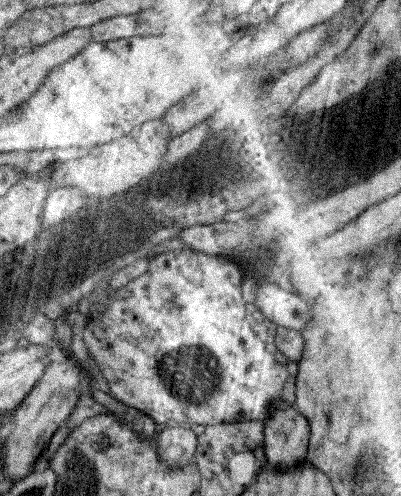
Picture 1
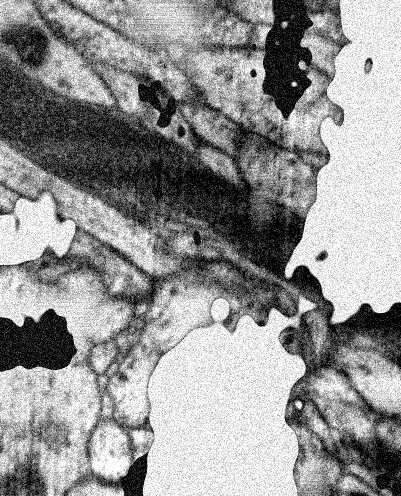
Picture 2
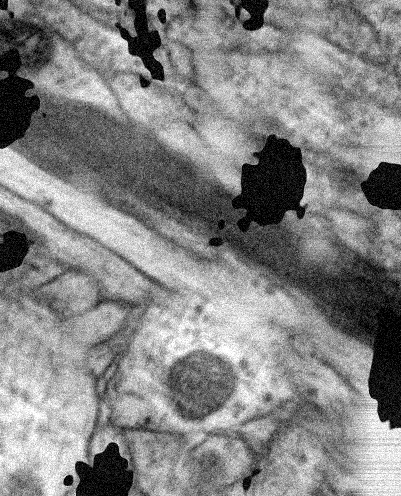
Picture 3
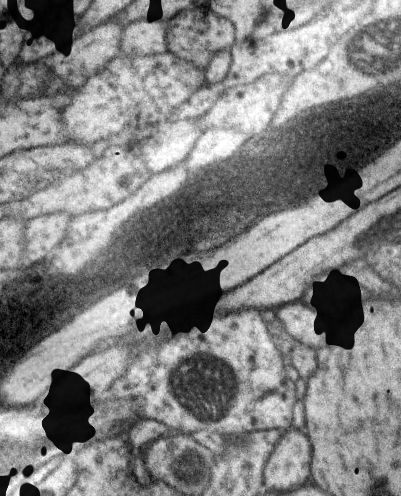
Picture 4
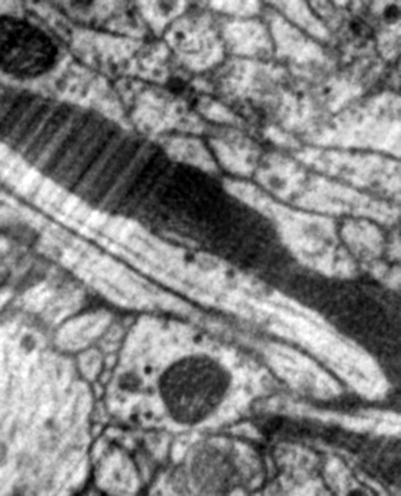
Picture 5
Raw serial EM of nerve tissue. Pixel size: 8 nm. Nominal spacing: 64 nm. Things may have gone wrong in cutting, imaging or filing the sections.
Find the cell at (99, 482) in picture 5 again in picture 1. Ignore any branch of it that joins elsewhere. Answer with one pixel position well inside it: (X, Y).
(284, 432)

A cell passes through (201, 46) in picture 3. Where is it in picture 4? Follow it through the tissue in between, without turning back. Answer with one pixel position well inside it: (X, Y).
(193, 35)

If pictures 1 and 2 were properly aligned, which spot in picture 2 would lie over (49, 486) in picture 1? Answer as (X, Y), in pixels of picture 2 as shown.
(347, 495)

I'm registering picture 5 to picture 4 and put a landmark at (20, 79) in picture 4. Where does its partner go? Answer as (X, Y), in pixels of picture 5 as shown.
(380, 79)

